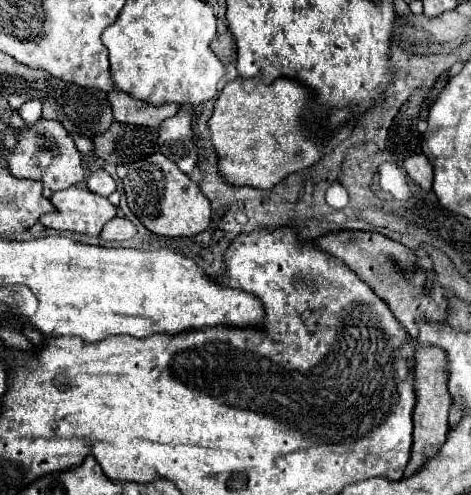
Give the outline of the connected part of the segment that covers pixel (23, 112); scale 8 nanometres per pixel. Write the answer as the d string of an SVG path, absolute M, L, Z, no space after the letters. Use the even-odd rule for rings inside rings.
M30 100L18 109L19 115L21 115L21 119L25 121L25 123L35 123L37 119L41 118L42 115L42 103L39 100Z

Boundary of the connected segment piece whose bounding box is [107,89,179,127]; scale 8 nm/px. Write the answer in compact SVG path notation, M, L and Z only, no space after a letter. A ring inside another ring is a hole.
M113 89L107 99L111 103L115 121L121 121L121 123L159 127L165 119L173 117L179 111L177 103L149 105L149 103L139 101L139 99L133 99L129 93L119 91L119 89Z

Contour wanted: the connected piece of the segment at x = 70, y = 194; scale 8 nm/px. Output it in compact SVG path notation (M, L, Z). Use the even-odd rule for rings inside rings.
M69 187L51 197L55 213L43 215L39 221L57 231L73 231L85 235L99 235L103 225L117 215L117 207L107 197L91 193L85 187Z

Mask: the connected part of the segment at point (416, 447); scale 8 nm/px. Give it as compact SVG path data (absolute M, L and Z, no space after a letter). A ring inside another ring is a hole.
M415 345L417 347L417 357L415 357L415 393L417 393L417 405L415 405L415 413L413 413L413 423L415 423L415 431L413 431L413 449L411 449L411 457L409 465L405 467L405 477L413 475L427 459L431 459L435 455L435 451L443 445L445 435L449 431L449 405L451 405L451 395L447 389L447 375L449 369L447 365L447 357L445 351L441 347L433 347L433 345Z

